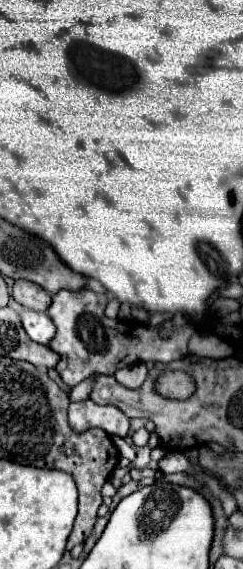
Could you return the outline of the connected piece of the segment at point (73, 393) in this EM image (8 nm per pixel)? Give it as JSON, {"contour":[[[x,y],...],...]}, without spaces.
{"contour":[[[85,379],[83,383],[79,383],[77,387],[73,387],[69,391],[69,399],[71,401],[83,401],[83,399],[87,399],[87,395],[91,391],[91,385],[93,385],[93,379]]]}

